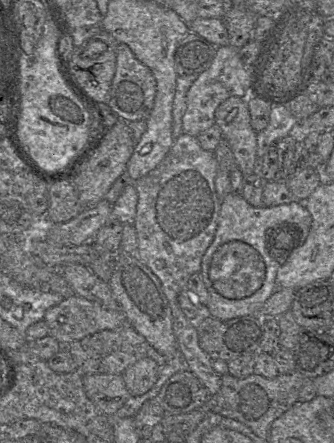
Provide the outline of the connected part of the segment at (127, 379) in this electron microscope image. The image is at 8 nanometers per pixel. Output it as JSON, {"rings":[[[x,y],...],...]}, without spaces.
{"rings":[[[145,357],[129,366],[121,375],[131,396],[147,393],[159,378],[161,367]]]}

